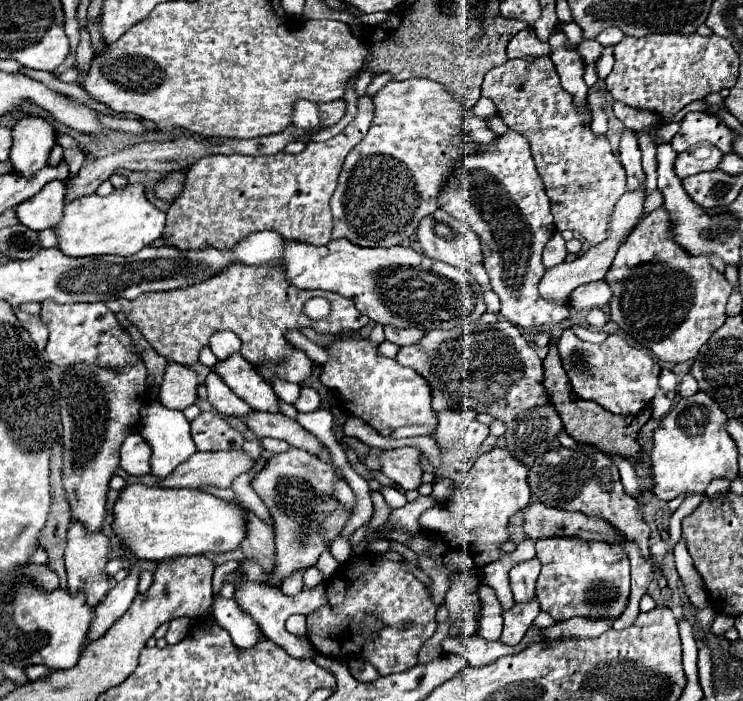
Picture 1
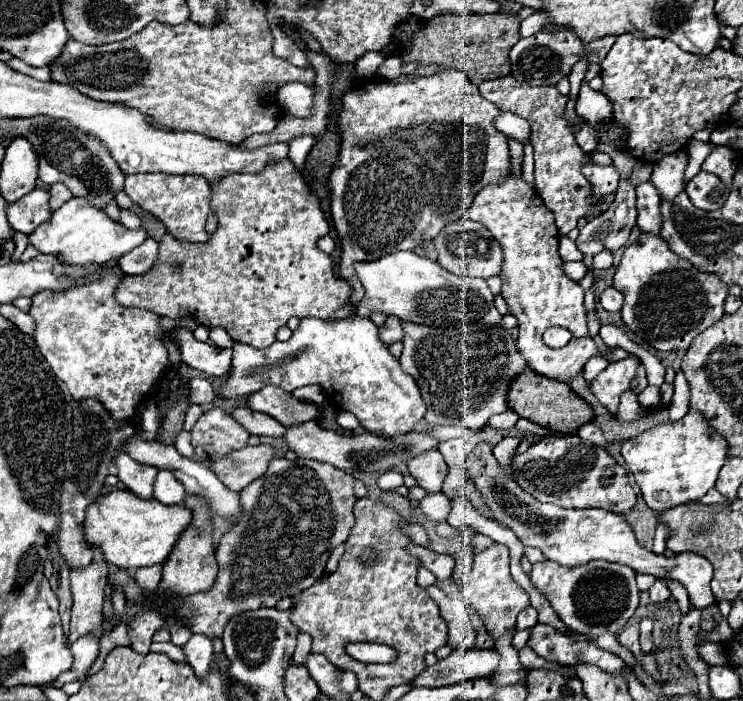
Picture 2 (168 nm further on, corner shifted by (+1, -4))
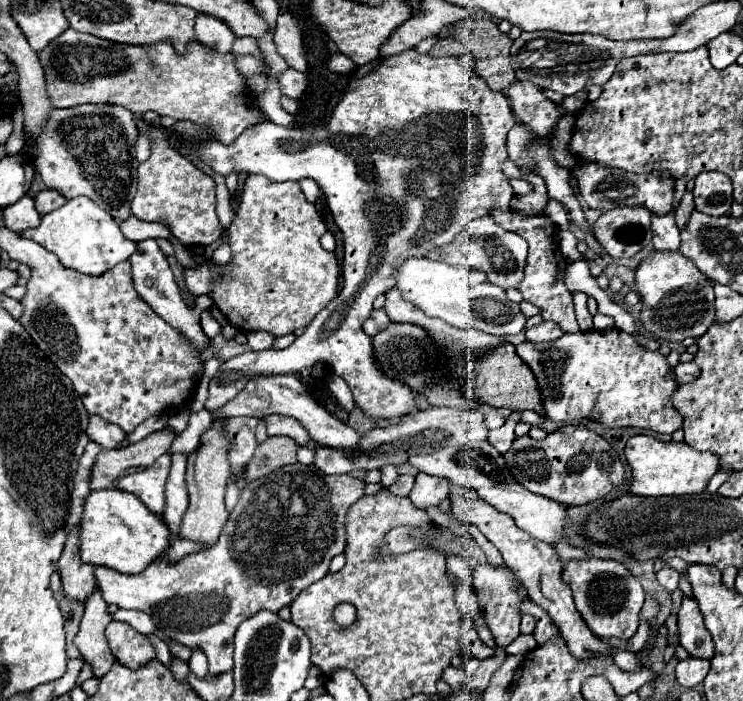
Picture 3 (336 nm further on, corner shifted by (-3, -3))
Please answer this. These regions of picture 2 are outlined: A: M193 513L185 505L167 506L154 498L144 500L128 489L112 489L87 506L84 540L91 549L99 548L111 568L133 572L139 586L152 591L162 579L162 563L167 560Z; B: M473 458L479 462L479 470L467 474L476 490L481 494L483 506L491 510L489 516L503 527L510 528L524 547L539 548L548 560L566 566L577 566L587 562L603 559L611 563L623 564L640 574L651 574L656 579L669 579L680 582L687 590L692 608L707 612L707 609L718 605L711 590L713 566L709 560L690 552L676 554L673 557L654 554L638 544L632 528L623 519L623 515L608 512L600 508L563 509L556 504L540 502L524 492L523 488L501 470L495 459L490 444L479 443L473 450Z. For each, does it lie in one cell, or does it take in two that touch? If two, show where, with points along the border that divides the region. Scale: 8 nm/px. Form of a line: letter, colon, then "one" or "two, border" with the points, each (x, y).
A: two, border (161, 564), (146, 565), (137, 568), (133, 572)
B: one

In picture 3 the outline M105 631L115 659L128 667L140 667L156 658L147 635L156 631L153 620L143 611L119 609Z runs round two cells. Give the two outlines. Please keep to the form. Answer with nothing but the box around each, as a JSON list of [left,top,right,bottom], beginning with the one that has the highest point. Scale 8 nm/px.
[[112,609,156,636],[105,621,156,667]]

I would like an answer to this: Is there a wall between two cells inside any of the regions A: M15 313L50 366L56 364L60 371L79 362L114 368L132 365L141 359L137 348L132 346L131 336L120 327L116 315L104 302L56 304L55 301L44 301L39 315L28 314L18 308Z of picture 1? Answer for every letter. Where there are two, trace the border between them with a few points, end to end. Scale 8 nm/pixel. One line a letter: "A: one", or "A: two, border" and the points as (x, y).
A: two, border (39, 315), (48, 331), (44, 353)

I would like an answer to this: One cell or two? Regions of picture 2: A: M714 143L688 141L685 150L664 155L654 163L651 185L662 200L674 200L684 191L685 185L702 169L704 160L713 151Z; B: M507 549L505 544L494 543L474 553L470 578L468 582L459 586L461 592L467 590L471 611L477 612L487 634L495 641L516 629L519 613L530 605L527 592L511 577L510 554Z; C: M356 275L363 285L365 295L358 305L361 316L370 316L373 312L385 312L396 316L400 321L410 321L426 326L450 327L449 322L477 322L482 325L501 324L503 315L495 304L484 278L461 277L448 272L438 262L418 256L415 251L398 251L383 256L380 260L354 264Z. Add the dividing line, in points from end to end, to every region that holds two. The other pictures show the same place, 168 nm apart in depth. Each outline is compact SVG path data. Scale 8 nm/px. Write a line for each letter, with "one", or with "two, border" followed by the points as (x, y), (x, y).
A: two, border (685, 150), (687, 162), (683, 175), (684, 185)
B: one
C: one

